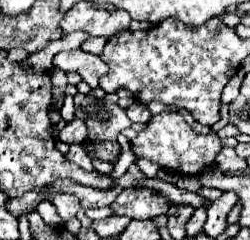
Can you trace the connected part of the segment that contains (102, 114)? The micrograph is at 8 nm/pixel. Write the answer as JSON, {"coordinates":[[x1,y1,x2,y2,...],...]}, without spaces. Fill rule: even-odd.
{"coordinates":[[77,93,73,101,75,101,75,117,85,121,89,139,95,145,95,155,101,161,115,163,119,157,117,135,123,129,131,127,125,109,121,109,117,103,95,99,93,95,83,93]]}

